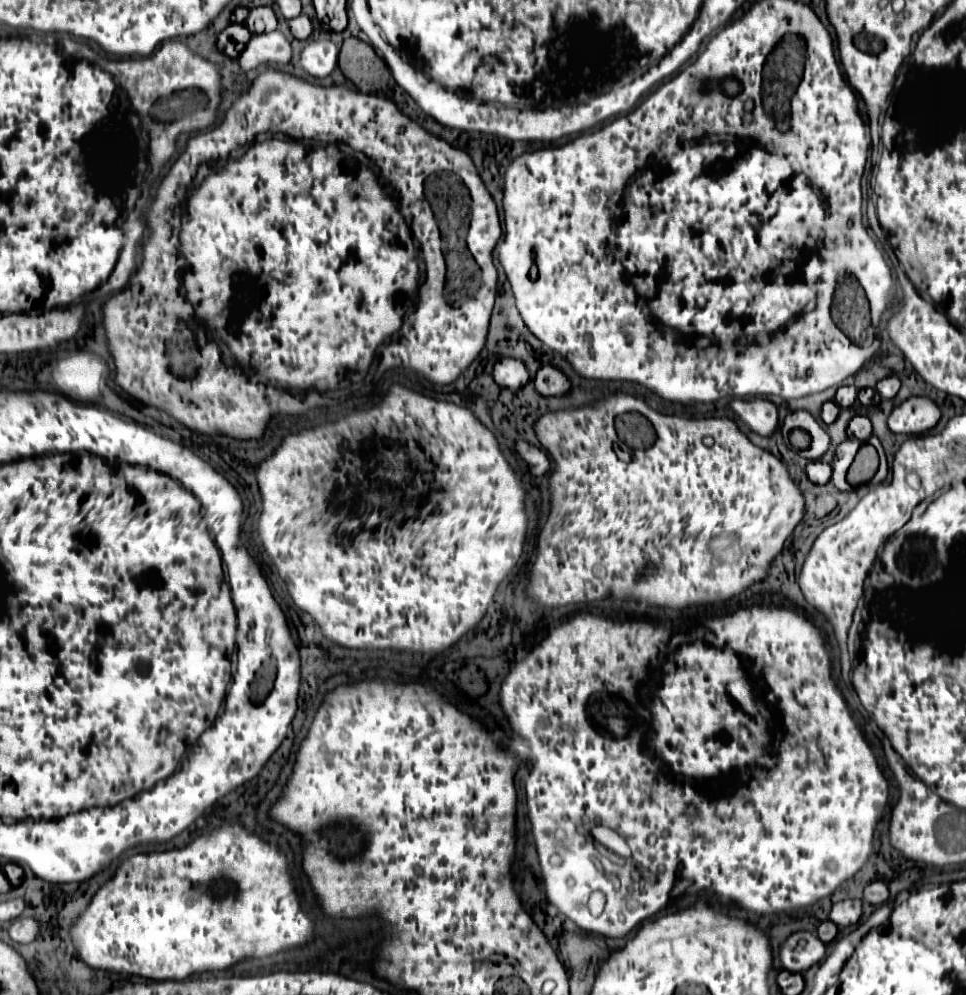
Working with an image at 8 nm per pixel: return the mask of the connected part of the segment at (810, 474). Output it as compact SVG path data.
M809 462L809 464L805 466L805 474L807 474L807 478L809 478L811 482L815 482L815 484L825 484L825 482L829 482L829 478L831 478L831 466L829 466L829 464L823 464L823 462Z

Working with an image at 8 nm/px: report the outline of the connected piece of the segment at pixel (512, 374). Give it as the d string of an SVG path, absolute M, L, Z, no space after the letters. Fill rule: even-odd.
M501 358L495 364L493 376L499 386L509 388L511 392L517 392L519 388L523 388L529 382L529 372L527 372L525 364L515 358Z

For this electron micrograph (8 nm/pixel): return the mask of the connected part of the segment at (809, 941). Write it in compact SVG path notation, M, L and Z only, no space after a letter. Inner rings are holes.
M813 932L791 934L779 950L779 958L785 970L805 972L825 956L825 944Z

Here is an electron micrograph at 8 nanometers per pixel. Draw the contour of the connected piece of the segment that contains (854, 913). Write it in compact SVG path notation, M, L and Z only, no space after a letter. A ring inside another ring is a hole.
M843 900L833 904L833 910L829 914L829 920L837 926L851 926L857 924L861 918L861 900Z

